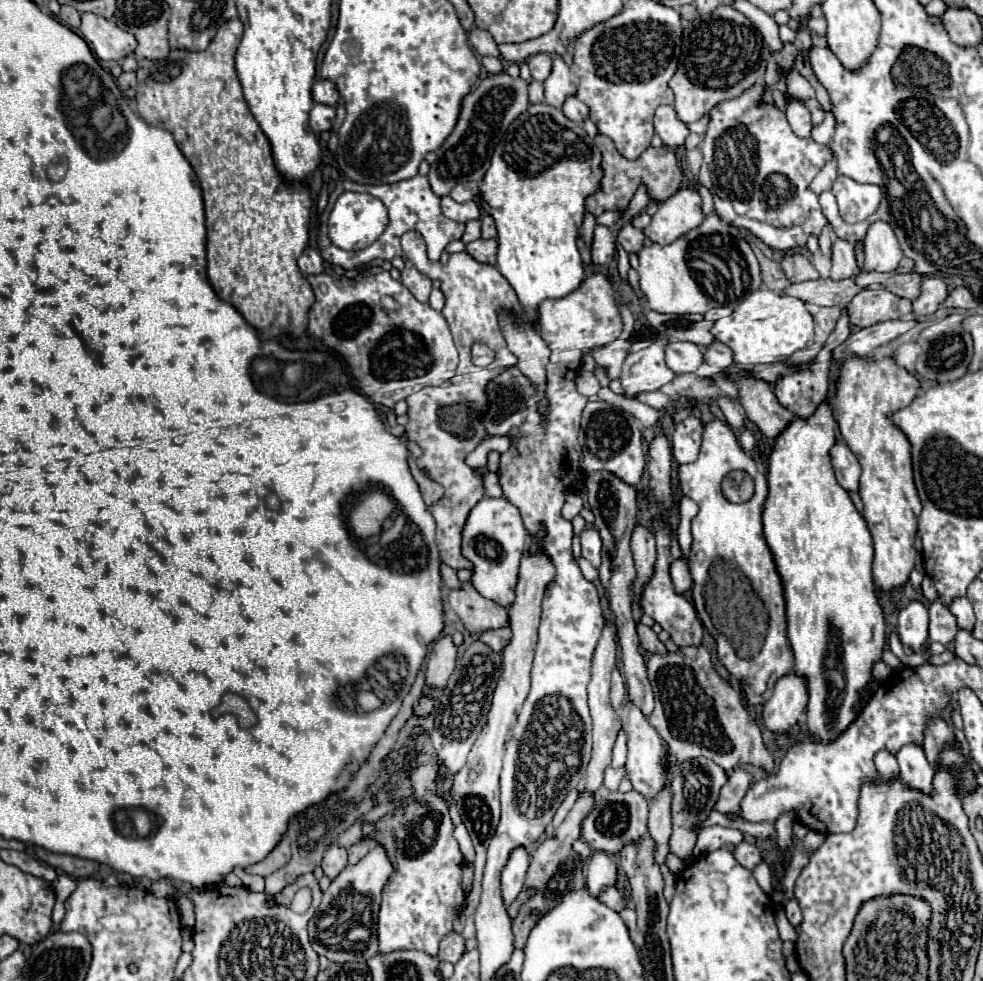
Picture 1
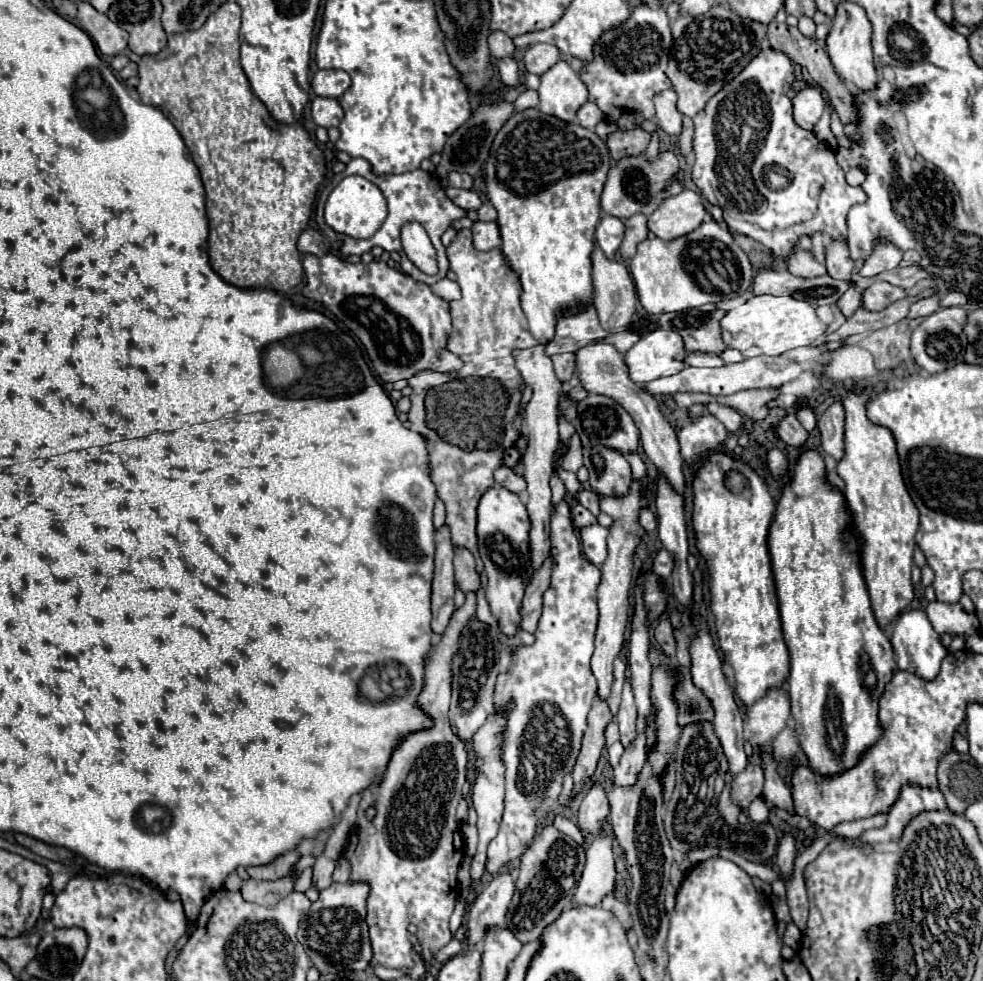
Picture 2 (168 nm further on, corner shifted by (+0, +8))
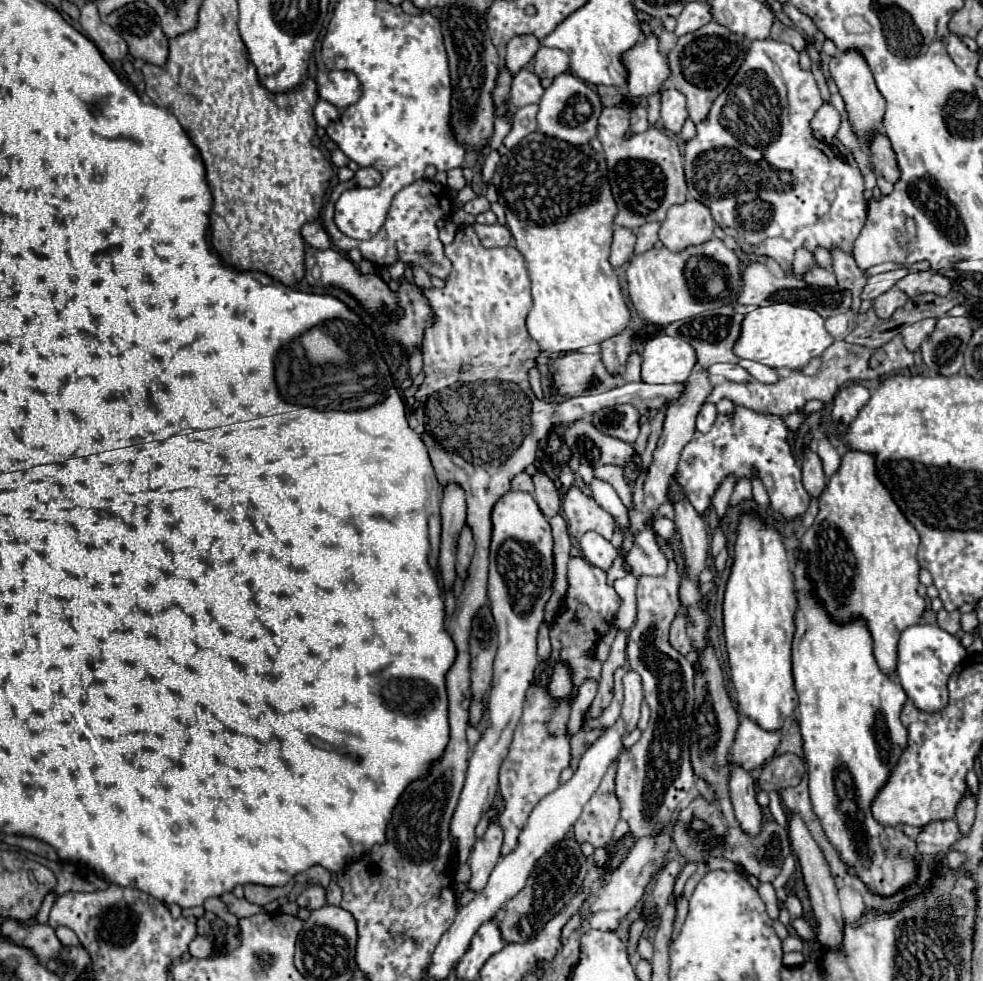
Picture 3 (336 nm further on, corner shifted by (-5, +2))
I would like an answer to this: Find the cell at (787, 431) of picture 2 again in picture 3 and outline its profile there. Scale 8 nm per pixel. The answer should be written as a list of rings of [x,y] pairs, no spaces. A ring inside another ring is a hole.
[[[804,449],[804,459],[802,459],[802,485],[808,491],[812,499],[818,499],[822,493],[822,487],[826,487],[826,475],[822,471],[822,461],[816,453],[810,449]]]

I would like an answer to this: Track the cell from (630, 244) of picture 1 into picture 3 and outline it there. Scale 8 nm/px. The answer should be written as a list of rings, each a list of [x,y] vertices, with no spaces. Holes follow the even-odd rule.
[[[646,223],[646,227],[640,227],[636,231],[638,235],[638,243],[636,243],[636,255],[648,251],[654,247],[654,243],[658,241],[658,229],[660,229],[660,223]]]

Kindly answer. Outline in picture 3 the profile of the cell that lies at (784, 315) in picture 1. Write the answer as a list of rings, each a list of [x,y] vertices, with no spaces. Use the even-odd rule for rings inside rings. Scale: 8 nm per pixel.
[[[772,303],[748,313],[742,323],[742,335],[734,345],[740,359],[752,359],[768,367],[802,369],[810,359],[820,357],[832,345],[830,333],[824,329],[824,319],[814,309],[804,309],[788,303]]]

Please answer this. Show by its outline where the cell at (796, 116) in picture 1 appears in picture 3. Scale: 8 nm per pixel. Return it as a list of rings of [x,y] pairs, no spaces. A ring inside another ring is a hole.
[[[824,103],[824,105],[818,109],[818,113],[814,115],[814,119],[812,119],[812,131],[814,131],[814,135],[816,135],[820,141],[830,143],[830,141],[834,139],[836,131],[838,131],[840,123],[842,123],[840,113],[838,113],[830,103]]]

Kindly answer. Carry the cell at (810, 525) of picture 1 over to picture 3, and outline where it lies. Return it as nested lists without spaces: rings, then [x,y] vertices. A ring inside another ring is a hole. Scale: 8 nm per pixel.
[[[796,551],[796,635],[792,643],[792,669],[798,693],[798,711],[800,711],[800,733],[804,739],[804,761],[808,765],[810,777],[810,801],[816,817],[822,823],[822,829],[828,841],[836,847],[842,863],[848,867],[848,873],[858,877],[870,893],[892,897],[894,893],[906,889],[914,883],[922,855],[916,851],[916,841],[902,833],[898,827],[884,827],[872,817],[872,801],[886,785],[894,765],[908,747],[908,731],[900,721],[900,713],[906,703],[906,693],[894,677],[888,677],[880,671],[874,653],[872,637],[866,625],[856,619],[848,625],[836,625],[822,611],[822,603],[814,603],[810,595],[810,583],[806,583],[806,567],[802,567],[802,557]]]

